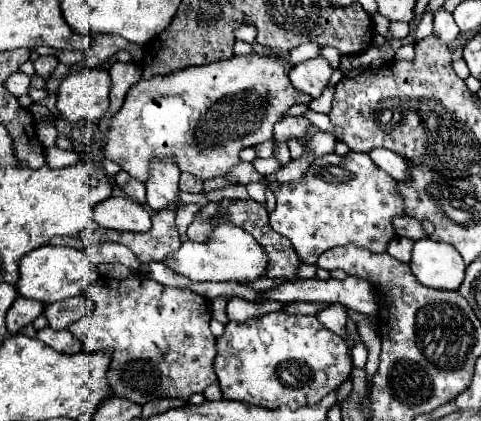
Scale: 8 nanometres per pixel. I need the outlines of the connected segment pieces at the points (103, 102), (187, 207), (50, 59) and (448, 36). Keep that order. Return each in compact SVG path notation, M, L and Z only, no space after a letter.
M90 68L68 74L60 88L56 108L64 120L76 124L80 120L100 120L108 112L110 76L106 68Z
M195 203L183 204L178 208L175 222L180 235L186 233L188 226L192 223L194 216L197 212L199 212L200 209L201 206Z
M40 56L36 62L34 62L34 68L36 68L36 74L44 80L50 78L50 74L56 70L58 66L58 58L56 56Z
M440 8L436 14L434 14L434 36L440 38L444 44L450 44L458 38L460 30L452 18L450 12L446 12L444 8Z

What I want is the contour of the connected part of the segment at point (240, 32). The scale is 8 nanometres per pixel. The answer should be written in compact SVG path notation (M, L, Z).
M240 26L236 32L234 32L234 36L238 38L238 40L242 40L242 42L248 42L248 44L252 44L254 40L256 40L256 28L254 26Z

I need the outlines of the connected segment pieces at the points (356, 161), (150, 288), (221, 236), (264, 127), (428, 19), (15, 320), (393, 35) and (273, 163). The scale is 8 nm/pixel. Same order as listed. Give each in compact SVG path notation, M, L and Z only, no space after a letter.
M348 152L346 156L338 156L338 154L322 156L314 160L314 164L308 168L306 180L300 180L294 184L282 184L280 192L276 194L276 208L270 214L270 224L278 234L290 238L302 262L316 264L318 256L334 246L354 244L370 252L386 252L388 242L396 236L392 220L404 214L406 214L404 198L400 196L396 188L396 180L390 178L386 172L382 172L372 162L370 154Z
M130 276L126 280L106 278L96 280L86 290L90 298L94 300L94 310L80 318L78 322L70 324L68 330L80 338L86 352L98 352L98 350L110 350L110 368L108 368L108 384L112 390L112 396L128 398L136 404L146 404L158 398L168 398L164 394L158 394L158 384L174 384L176 386L176 398L188 400L194 392L204 392L206 386L216 382L216 372L212 368L214 356L216 356L216 338L210 332L210 308L204 296L194 294L190 290L182 288L168 288L160 282L146 278L146 276Z
M220 222L214 228L214 238L212 240L208 240L208 242L186 240L170 258L164 260L164 266L168 266L176 274L186 276L194 282L204 282L204 280L248 282L248 280L256 280L264 274L266 262L268 262L266 252L262 250L262 246L250 234L246 234L242 228Z
M248 54L248 56L232 56L230 60L222 60L222 62L212 62L212 64L204 64L204 66L190 66L190 68L184 68L184 70L178 70L170 76L154 76L150 80L140 80L136 82L128 94L126 94L126 100L124 100L124 106L110 118L110 126L108 130L104 132L104 146L102 146L102 152L108 160L116 162L122 166L122 170L126 170L132 178L136 180L142 180L146 182L148 180L148 172L150 172L150 160L154 158L160 158L160 156L166 156L170 160L174 160L180 168L180 172L188 172L200 180L210 180L210 178L218 178L218 176L228 176L230 170L240 164L240 152L246 148L246 146L256 146L260 142L266 142L272 138L272 126L284 116L284 112L294 106L294 104L308 104L312 98L306 98L302 92L296 92L296 88L290 84L288 80L288 74L284 70L284 64L280 58L276 56L258 56L258 54Z
M424 14L424 16L422 16L422 22L418 24L418 28L416 28L416 32L414 32L414 40L420 42L420 40L428 38L430 34L432 34L432 16L430 16L430 14Z
M18 296L6 314L6 328L10 334L18 334L24 326L32 324L44 310L42 302Z
M392 22L390 28L388 28L388 34L386 38L388 40L398 40L398 38L406 38L410 32L410 26L406 22Z
M256 158L252 164L254 164L254 168L256 168L256 172L260 176L270 176L270 174L274 174L274 172L278 172L282 168L282 162L276 160L276 158L266 158L266 160Z

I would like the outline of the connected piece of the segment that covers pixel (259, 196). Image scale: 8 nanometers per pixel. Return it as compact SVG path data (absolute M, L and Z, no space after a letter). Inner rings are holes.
M262 178L260 182L250 182L250 184L246 186L250 198L256 200L258 204L262 204L262 206L266 204L266 184L268 184L268 178Z

